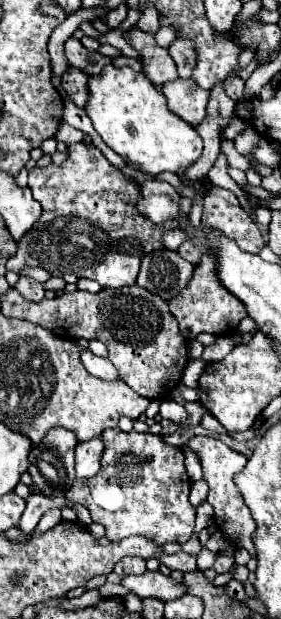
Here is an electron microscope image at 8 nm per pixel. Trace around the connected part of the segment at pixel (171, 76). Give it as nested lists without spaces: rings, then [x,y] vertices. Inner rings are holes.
[[[137,25],[131,27],[129,31],[129,39],[127,43],[139,53],[139,61],[143,65],[143,73],[145,77],[161,87],[169,81],[177,79],[177,69],[175,69],[175,61],[171,61],[171,55],[167,53],[165,47],[157,45],[155,35],[153,33],[145,33],[141,31]]]

